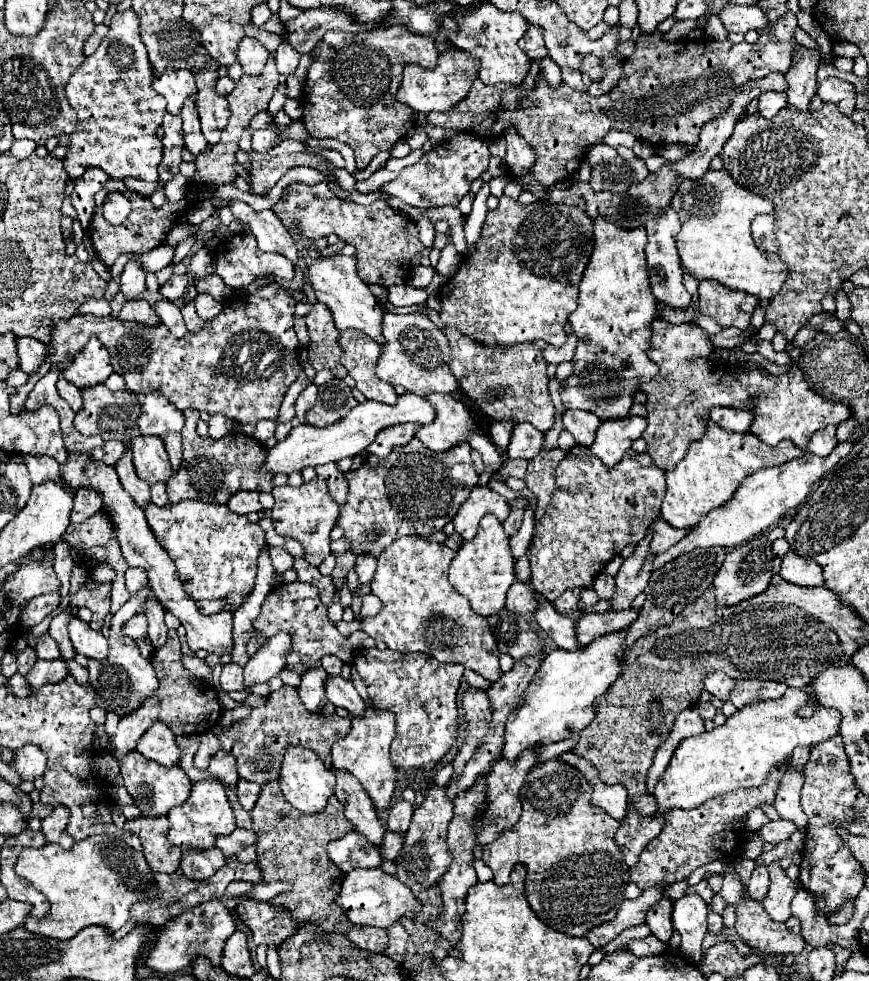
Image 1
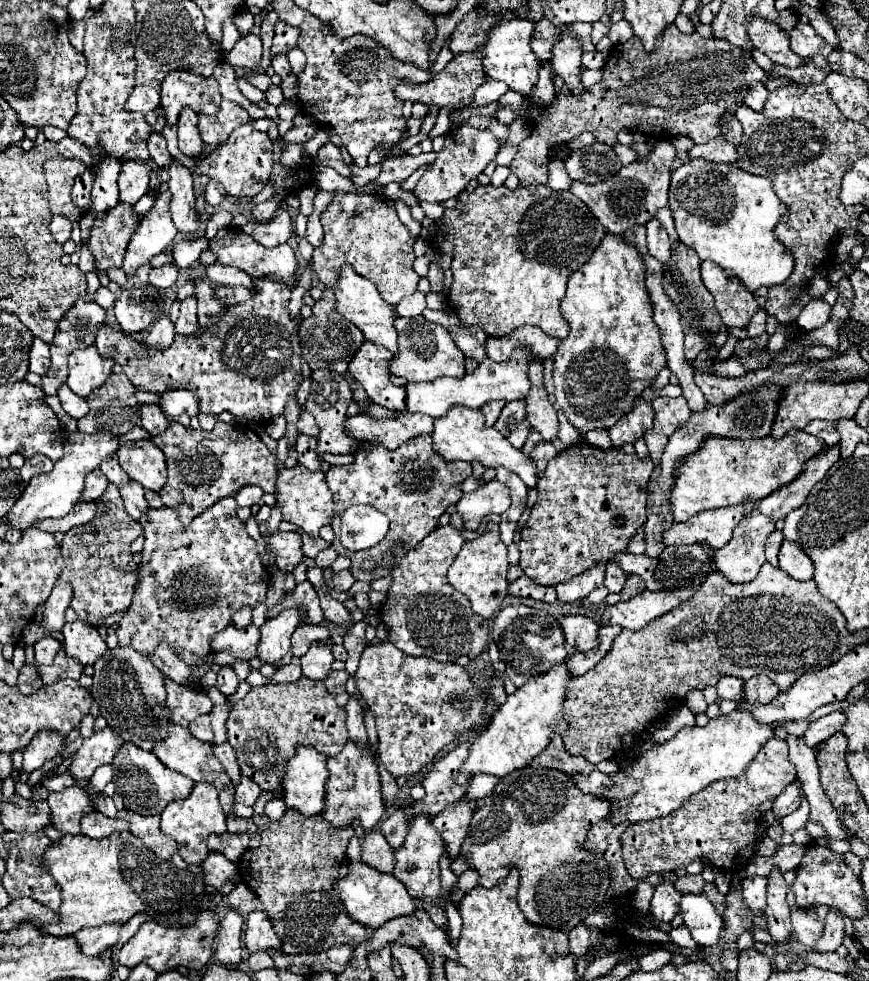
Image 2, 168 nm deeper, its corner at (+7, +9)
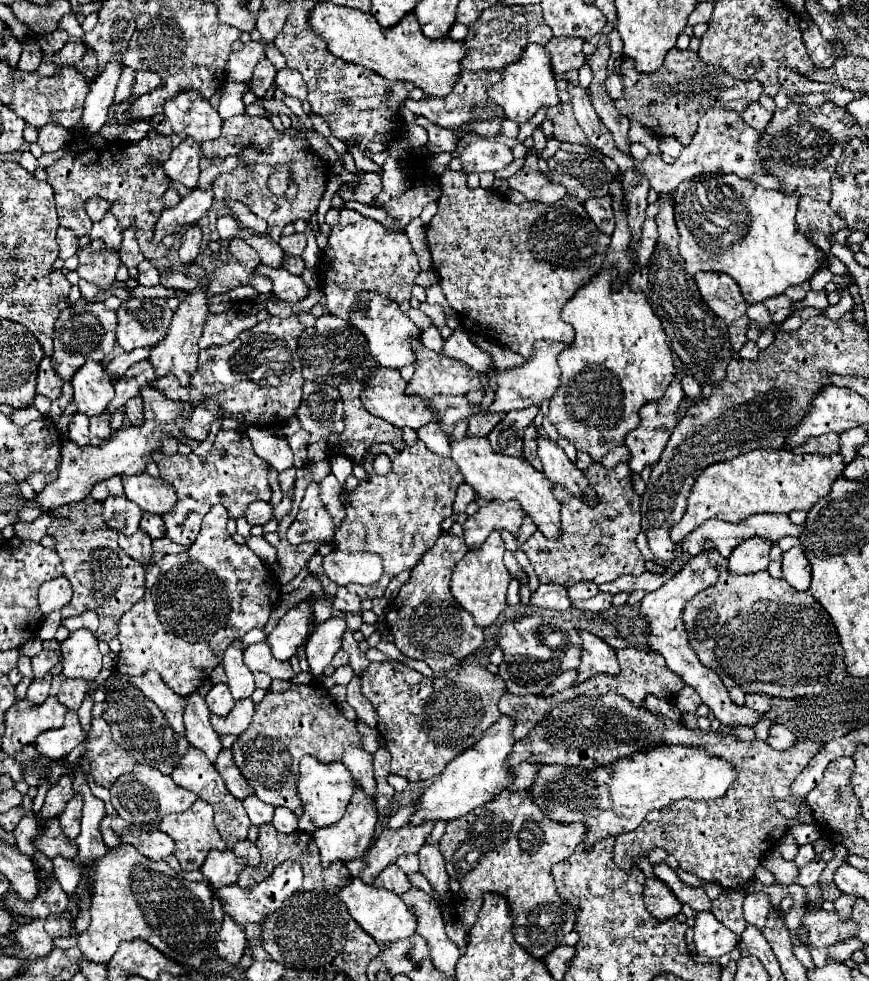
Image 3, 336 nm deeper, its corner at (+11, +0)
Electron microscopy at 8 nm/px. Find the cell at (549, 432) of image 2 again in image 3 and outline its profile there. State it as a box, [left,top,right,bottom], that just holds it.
[533,412,595,502]

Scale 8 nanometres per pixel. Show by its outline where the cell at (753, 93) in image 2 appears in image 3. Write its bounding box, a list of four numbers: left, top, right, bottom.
[743,102,771,132]

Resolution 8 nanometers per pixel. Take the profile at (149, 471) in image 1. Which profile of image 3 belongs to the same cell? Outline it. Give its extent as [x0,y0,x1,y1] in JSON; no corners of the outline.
[121,472,175,514]

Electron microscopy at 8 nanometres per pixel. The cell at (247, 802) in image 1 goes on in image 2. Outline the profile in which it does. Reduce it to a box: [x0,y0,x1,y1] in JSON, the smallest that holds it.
[235,777,261,805]

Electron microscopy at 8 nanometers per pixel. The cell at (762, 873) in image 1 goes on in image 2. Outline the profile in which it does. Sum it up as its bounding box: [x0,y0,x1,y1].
[743,877,767,913]

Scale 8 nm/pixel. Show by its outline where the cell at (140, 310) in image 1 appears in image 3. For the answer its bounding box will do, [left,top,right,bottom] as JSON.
[117,298,171,352]

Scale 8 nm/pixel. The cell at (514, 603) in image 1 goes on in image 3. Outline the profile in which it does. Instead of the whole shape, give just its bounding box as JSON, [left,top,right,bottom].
[531,584,571,610]

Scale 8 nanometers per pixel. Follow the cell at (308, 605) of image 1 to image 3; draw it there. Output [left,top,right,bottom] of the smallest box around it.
[307,598,331,624]

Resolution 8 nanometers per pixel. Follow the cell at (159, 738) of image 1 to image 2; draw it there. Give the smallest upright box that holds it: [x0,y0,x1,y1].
[153,725,237,817]

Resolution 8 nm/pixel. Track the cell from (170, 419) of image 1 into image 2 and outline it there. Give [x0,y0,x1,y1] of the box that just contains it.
[161,389,199,419]

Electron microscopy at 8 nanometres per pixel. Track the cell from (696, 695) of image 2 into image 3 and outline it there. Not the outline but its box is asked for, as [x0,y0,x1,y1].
[675,686,701,714]

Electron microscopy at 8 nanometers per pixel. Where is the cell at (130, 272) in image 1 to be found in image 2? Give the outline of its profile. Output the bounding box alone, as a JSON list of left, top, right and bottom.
[121,191,177,277]

